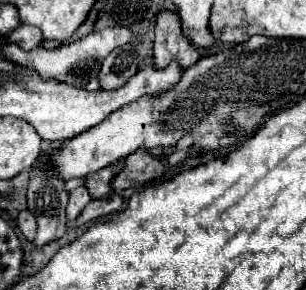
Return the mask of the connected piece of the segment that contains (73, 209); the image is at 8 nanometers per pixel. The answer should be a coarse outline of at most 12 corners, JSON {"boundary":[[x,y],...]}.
{"boundary":[[85,186],[69,192],[67,218],[73,222],[89,204]]}

